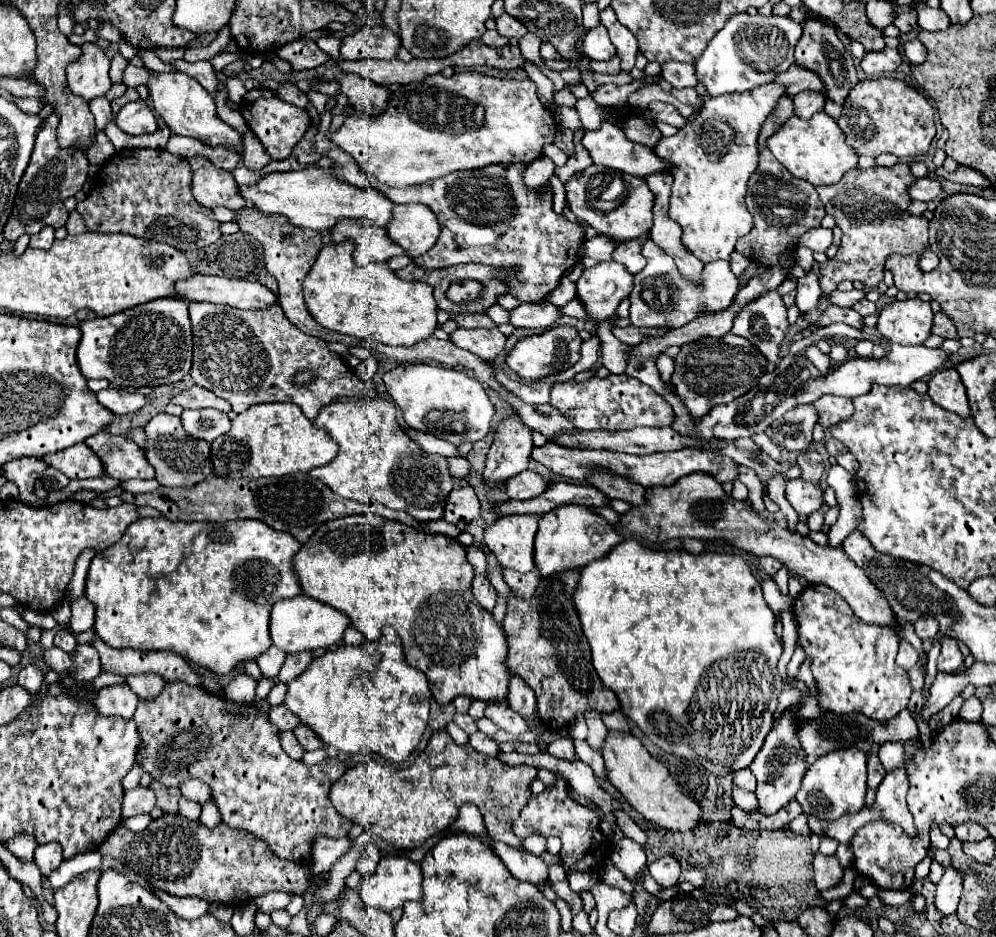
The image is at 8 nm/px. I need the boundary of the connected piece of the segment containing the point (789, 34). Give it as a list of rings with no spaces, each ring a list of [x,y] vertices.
[[[759,13],[731,15],[725,27],[715,33],[715,37],[707,43],[705,51],[695,59],[695,75],[699,83],[705,85],[709,97],[741,93],[771,83],[777,73],[787,71],[795,63],[793,49],[801,33],[801,25],[795,23],[791,17],[765,17]]]

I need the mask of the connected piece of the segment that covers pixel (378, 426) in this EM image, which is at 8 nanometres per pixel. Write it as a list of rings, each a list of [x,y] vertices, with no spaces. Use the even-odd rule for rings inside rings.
[[[377,397],[375,401],[347,399],[347,403],[333,403],[331,407],[325,407],[313,423],[315,427],[327,431],[329,437],[339,445],[339,453],[333,459],[333,463],[313,469],[313,477],[323,481],[335,495],[361,503],[379,501],[389,509],[409,513],[417,521],[435,521],[443,517],[443,503],[453,489],[453,479],[447,469],[447,459],[419,451],[419,447],[415,447],[415,443],[411,443],[411,439],[407,439],[407,435],[399,431],[395,419],[395,405],[391,401],[381,397]]]

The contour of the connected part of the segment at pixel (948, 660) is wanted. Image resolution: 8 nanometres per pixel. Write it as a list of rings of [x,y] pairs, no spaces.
[[[943,637],[941,641],[941,655],[937,659],[937,669],[945,673],[957,673],[963,665],[963,655],[959,651],[959,645],[951,637]]]

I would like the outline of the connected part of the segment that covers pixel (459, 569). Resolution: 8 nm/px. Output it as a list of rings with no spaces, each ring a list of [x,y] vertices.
[[[371,513],[349,515],[319,525],[315,535],[295,555],[293,567],[303,593],[343,611],[367,641],[377,641],[385,625],[393,627],[403,641],[407,663],[425,673],[437,703],[451,703],[457,695],[481,701],[507,697],[507,637],[503,629],[493,623],[491,613],[475,603],[471,593],[471,579],[475,573],[465,557],[465,549],[455,539],[427,535],[399,521],[389,521]]]

